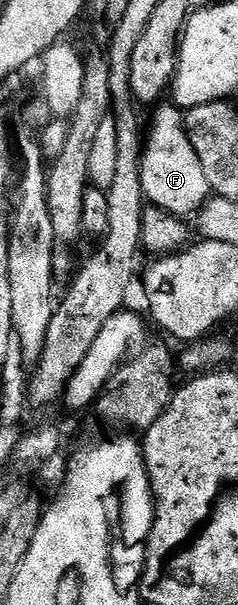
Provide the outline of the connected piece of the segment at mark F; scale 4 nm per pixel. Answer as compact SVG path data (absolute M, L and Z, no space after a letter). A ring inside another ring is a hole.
M179 106L155 108L152 128L146 131L143 144L141 175L145 200L151 206L160 207L171 215L195 216L213 194L206 175L204 162L196 150L195 142L186 126L186 115Z

